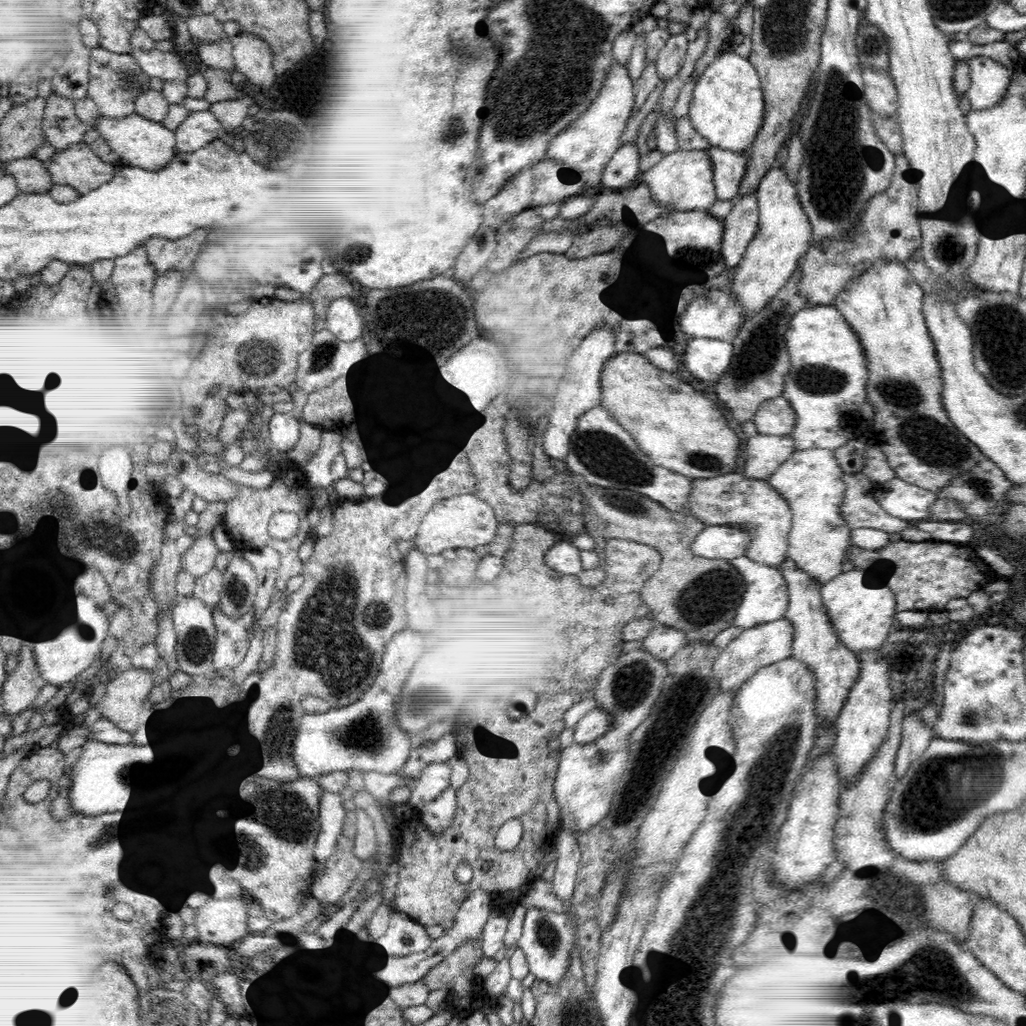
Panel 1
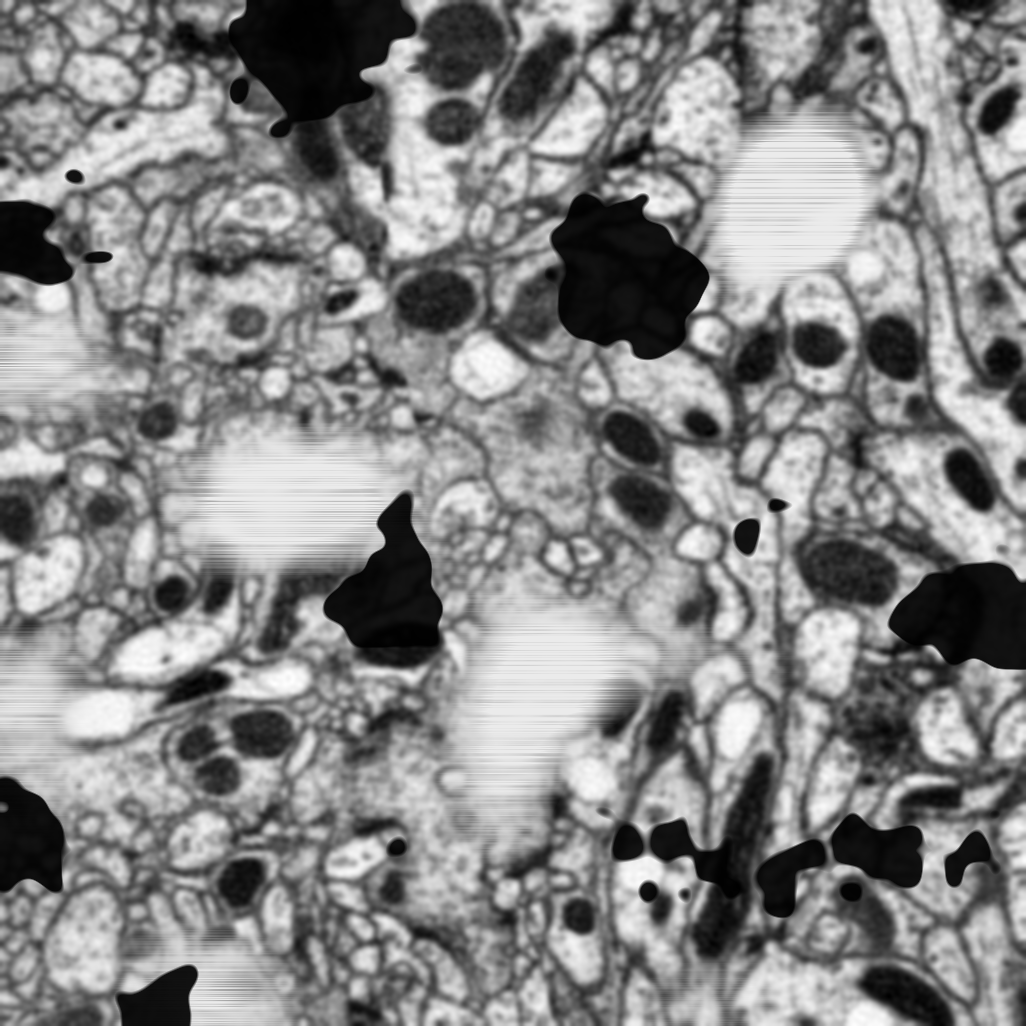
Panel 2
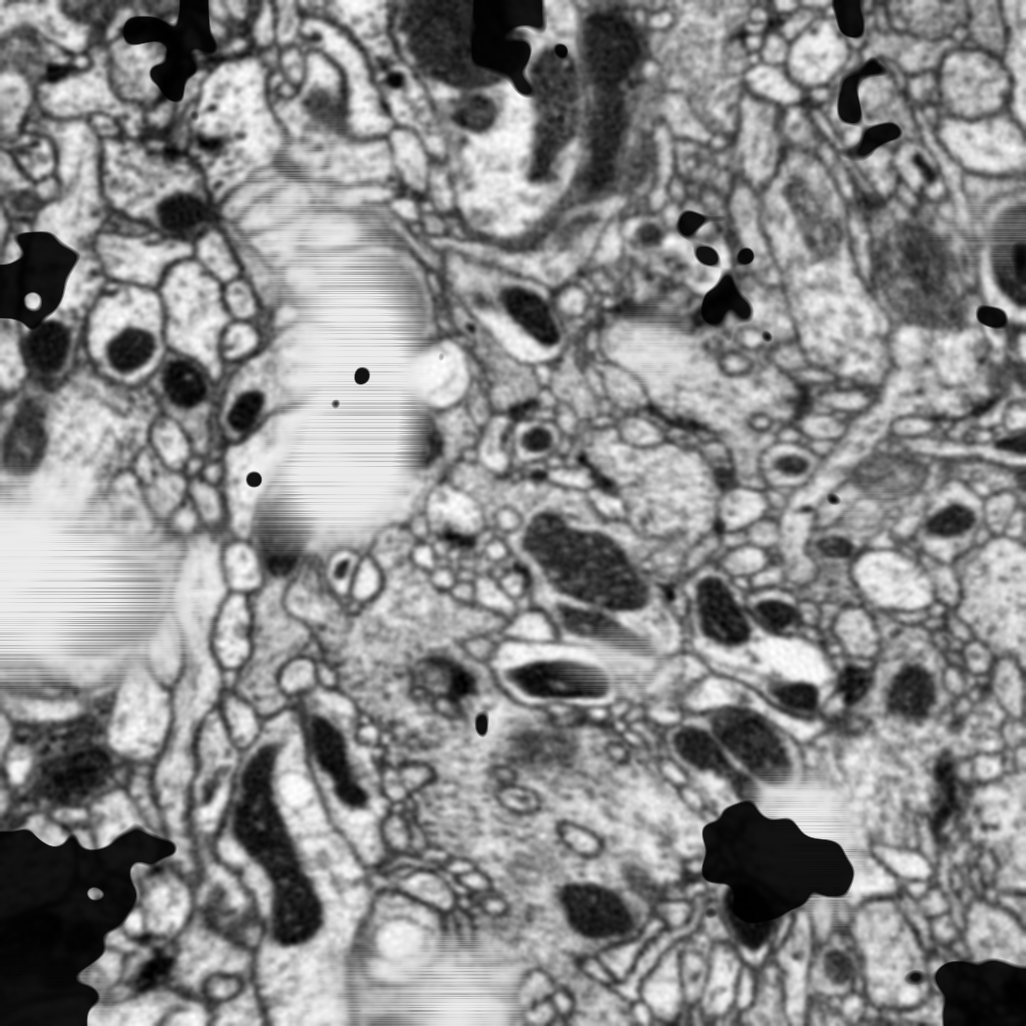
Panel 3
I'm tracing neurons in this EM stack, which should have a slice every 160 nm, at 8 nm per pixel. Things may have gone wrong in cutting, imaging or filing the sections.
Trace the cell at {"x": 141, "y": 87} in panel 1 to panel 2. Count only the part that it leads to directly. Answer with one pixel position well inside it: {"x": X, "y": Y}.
{"x": 89, "y": 22}

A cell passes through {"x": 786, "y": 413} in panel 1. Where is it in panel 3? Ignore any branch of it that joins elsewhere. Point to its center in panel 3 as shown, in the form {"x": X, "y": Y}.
{"x": 166, "y": 436}

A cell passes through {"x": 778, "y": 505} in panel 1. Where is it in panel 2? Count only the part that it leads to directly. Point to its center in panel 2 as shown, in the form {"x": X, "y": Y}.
{"x": 705, "y": 477}

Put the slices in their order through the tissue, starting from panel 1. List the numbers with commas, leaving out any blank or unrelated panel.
1, 2, 3

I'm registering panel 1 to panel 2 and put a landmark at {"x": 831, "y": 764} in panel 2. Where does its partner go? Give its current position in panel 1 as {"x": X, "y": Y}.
{"x": 859, "y": 738}

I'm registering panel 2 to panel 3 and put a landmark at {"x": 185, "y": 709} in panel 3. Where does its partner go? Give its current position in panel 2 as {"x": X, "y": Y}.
{"x": 764, "y": 678}

